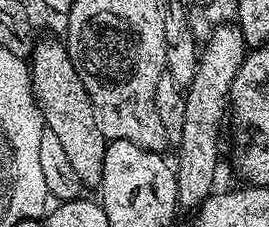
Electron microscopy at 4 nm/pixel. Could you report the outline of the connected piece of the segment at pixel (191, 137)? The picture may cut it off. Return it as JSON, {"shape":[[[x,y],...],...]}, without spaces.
{"shape":[[[235,23],[220,25],[206,38],[208,46],[198,53],[196,74],[186,90],[186,116],[182,123],[182,139],[178,142],[180,158],[174,161],[176,203],[181,210],[195,211],[212,196],[216,185],[216,168],[220,165],[220,124],[230,105],[232,80],[238,75],[246,56],[244,36]]]}

